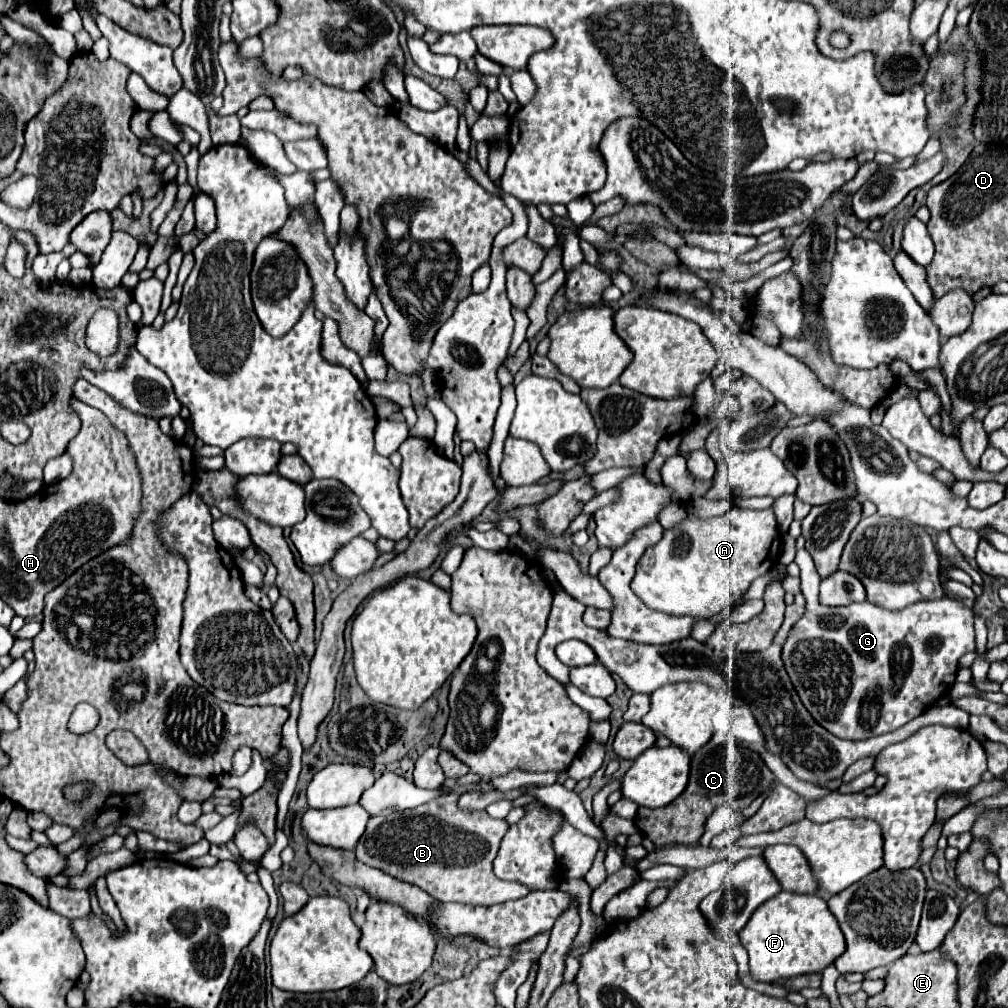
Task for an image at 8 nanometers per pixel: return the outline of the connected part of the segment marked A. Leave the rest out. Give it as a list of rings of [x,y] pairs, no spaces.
[[[733,506],[723,516],[699,518],[687,516],[669,530],[663,530],[663,538],[645,550],[637,564],[637,572],[631,580],[631,590],[653,610],[667,612],[673,616],[693,616],[693,618],[713,618],[723,608],[733,608],[743,594],[749,590],[749,584],[763,576],[773,566],[771,550],[781,546],[779,528],[775,522],[773,510],[745,510]]]

